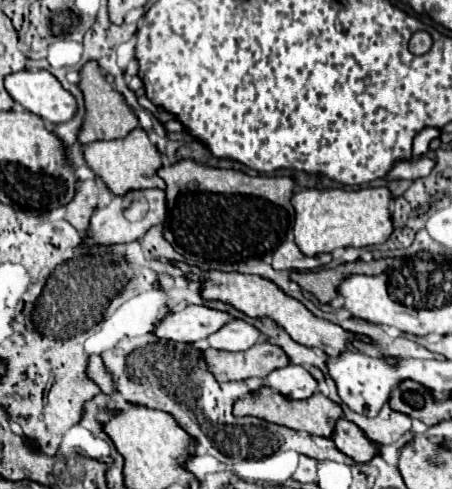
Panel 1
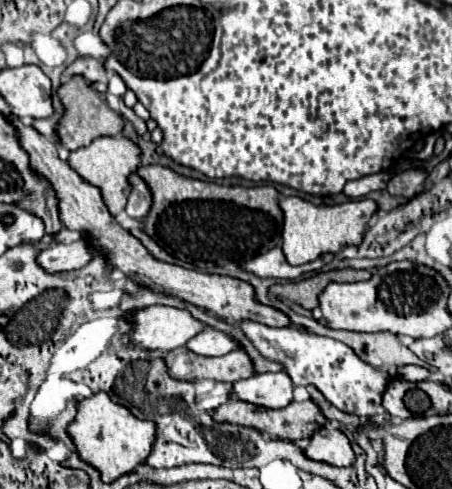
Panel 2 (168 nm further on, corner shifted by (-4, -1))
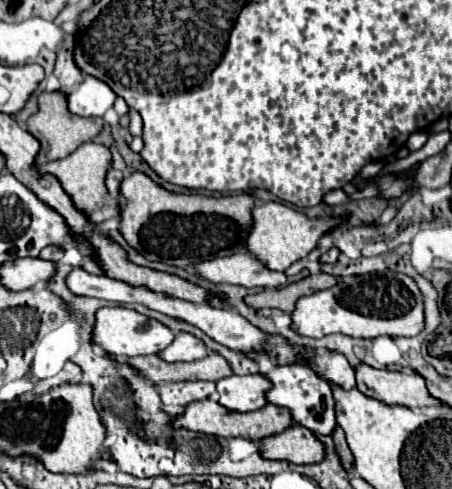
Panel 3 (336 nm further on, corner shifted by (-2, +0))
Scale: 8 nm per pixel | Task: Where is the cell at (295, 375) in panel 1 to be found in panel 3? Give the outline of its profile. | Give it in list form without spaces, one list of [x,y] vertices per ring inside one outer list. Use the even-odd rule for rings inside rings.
[[[250,374],[250,376],[228,376],[216,382],[216,392],[218,392],[218,404],[222,404],[228,410],[234,412],[250,412],[266,406],[264,402],[264,378],[260,374]]]

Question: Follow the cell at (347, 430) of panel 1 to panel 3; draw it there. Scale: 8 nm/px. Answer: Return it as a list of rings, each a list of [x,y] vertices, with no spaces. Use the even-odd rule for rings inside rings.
[[[288,426],[280,434],[262,438],[258,442],[258,450],[262,458],[294,464],[312,464],[324,458],[324,446],[310,430],[304,430],[304,426]]]

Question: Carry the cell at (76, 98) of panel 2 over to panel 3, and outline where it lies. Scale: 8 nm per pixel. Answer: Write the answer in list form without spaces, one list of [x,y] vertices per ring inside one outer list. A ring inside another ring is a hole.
[[[42,92],[38,96],[38,112],[32,114],[26,120],[24,128],[40,142],[40,152],[34,160],[34,166],[38,168],[46,162],[66,158],[80,144],[92,140],[102,130],[102,118],[80,118],[80,116],[68,114],[68,108],[64,106],[64,94],[60,94],[60,92]]]

